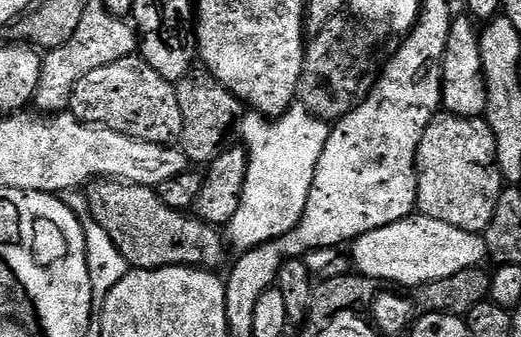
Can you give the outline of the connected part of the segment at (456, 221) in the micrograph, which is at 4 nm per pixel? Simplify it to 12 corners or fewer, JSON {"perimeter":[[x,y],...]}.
{"perimeter":[[486,118],[432,119],[418,214],[486,232],[505,186]]}

